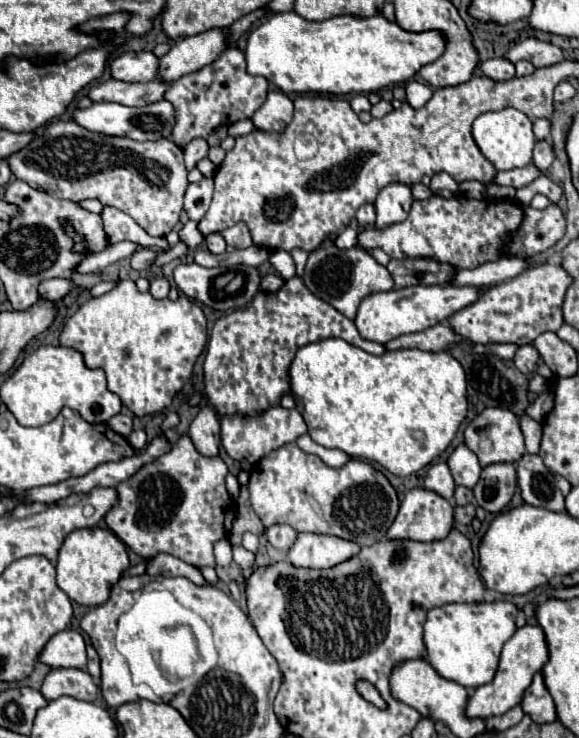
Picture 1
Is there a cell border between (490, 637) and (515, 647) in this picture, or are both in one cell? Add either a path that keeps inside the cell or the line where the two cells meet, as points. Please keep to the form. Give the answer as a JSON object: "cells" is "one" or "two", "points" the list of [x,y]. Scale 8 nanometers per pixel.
{"cells":"two","points":[[470,692],[473,692],[478,686],[482,686],[482,684],[488,684],[488,682],[494,679],[502,648],[514,635],[517,628]]}

